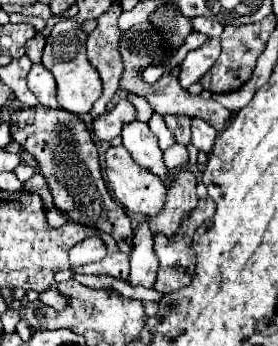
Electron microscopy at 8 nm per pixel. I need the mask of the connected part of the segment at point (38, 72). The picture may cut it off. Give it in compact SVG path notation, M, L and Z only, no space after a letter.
M33 64L29 74L27 74L27 86L29 90L37 96L37 100L43 106L49 108L57 108L57 100L55 100L55 80L53 74L43 66L43 64Z

